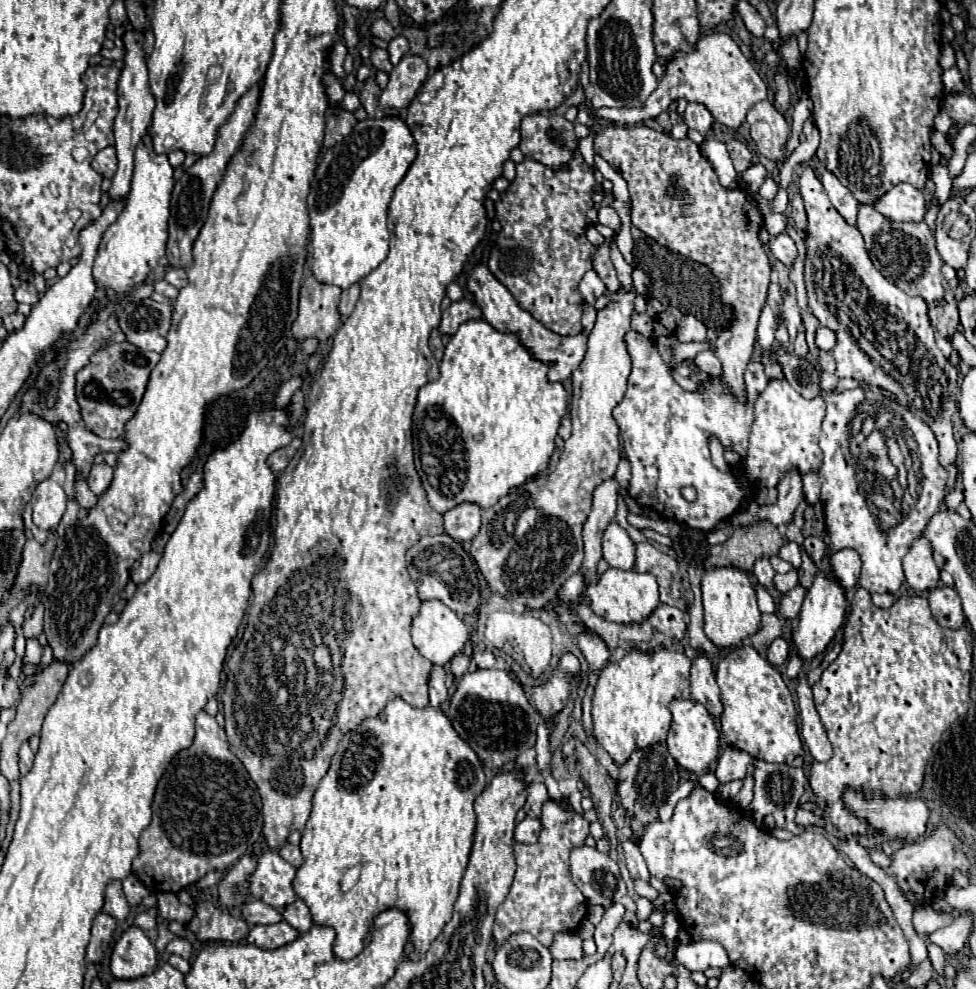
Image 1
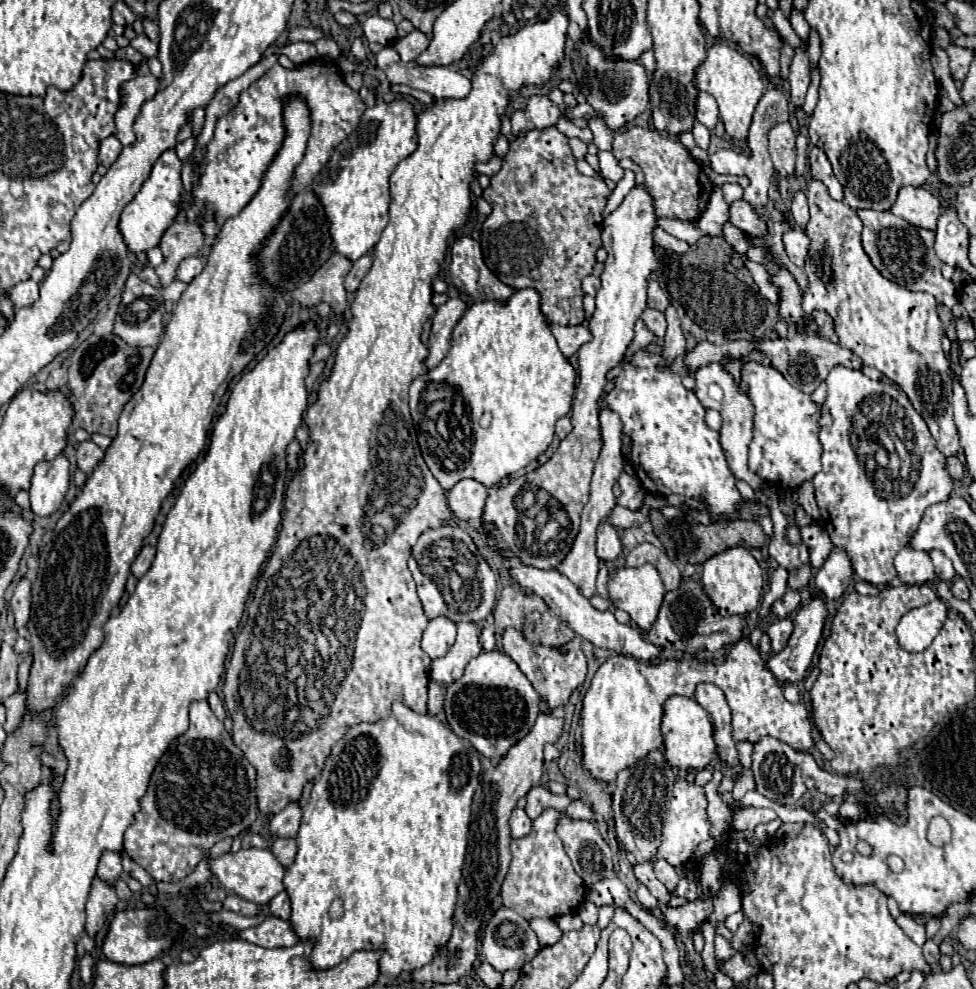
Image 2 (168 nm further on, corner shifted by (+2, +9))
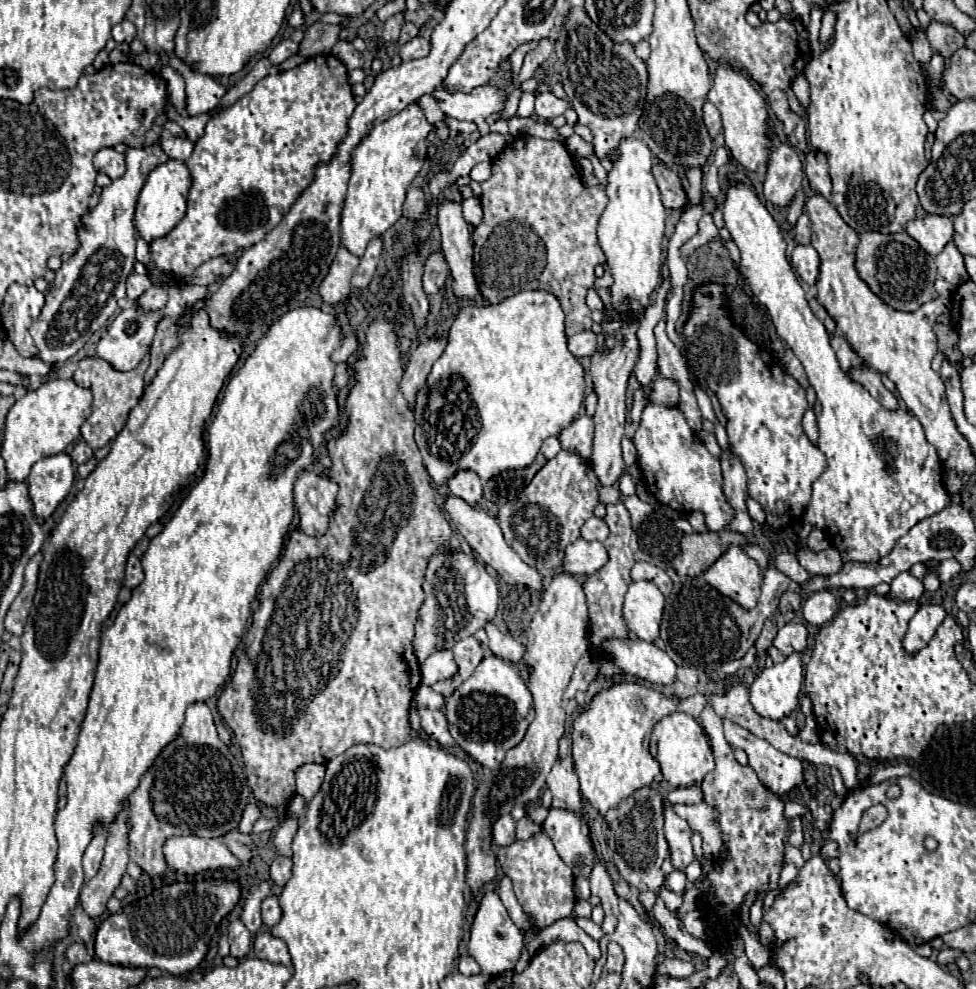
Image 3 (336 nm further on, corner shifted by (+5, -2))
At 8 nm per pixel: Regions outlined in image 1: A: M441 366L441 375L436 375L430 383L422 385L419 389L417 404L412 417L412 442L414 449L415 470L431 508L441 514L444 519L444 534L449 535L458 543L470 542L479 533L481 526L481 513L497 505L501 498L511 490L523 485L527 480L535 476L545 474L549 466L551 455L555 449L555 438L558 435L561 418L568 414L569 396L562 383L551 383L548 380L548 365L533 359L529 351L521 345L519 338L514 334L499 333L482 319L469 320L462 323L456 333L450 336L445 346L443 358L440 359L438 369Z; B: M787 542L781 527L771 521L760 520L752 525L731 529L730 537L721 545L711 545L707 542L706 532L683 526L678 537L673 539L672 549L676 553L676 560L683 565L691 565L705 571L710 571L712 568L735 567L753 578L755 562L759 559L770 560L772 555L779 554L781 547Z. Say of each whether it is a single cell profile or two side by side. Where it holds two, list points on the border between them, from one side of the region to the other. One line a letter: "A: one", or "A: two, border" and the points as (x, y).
A: two, border (482, 509), (473, 502), (463, 502), (453, 506), (442, 515)
B: one

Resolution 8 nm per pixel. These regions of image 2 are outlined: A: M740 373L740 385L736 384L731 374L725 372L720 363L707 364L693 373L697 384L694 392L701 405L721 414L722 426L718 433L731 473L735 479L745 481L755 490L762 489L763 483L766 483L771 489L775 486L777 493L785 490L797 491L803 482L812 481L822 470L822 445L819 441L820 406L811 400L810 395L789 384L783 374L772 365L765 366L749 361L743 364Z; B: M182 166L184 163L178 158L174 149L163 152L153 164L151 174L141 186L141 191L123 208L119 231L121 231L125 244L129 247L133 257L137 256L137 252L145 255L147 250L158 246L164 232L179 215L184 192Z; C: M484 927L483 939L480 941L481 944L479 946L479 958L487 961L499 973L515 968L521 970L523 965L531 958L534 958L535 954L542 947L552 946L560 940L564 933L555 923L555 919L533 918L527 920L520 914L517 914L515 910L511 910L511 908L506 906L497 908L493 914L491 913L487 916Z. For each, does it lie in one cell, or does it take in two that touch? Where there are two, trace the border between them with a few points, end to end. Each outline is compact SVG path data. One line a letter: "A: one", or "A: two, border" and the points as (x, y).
A: two, border (740, 385), (753, 408), (747, 466), (763, 482)
B: one
C: two, border (528, 920), (528, 925), (536, 935), (541, 947)

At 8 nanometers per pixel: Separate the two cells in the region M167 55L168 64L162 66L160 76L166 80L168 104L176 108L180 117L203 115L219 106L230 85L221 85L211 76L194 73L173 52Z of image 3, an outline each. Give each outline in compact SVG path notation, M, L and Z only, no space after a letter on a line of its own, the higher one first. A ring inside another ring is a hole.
M173 52L167 55L168 66L175 69L185 81L189 116L203 115L219 106L222 96L230 91L230 85L221 85L211 76L194 73Z
M167 65L162 66L160 76L166 80L169 94L168 104L172 104L180 117L188 118L187 97L185 92L185 81L175 69Z

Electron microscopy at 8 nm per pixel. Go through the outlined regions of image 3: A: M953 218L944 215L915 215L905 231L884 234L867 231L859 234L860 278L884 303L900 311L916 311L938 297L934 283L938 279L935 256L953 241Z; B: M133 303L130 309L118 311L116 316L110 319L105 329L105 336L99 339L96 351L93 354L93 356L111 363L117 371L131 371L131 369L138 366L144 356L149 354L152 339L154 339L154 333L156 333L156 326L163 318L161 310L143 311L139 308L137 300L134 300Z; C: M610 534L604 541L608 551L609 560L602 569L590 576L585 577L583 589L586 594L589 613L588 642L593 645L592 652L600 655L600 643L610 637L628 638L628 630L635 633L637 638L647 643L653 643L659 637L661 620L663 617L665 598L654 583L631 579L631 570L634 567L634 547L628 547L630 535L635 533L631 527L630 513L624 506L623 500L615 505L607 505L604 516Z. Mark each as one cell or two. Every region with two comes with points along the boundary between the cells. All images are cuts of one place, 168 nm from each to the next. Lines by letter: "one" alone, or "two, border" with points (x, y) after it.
A: two, border (904, 232), (907, 232), (934, 257)
B: one
C: two, border (633, 582), (628, 585), (624, 592), (621, 608), (621, 615), (627, 630)

